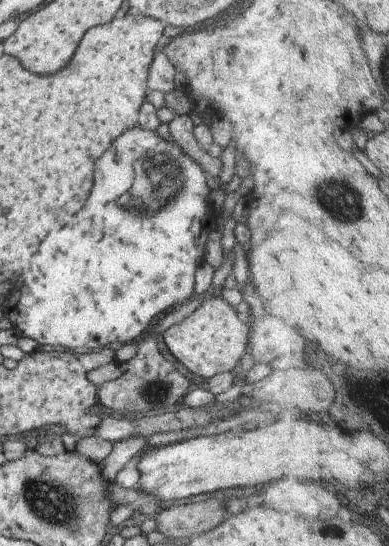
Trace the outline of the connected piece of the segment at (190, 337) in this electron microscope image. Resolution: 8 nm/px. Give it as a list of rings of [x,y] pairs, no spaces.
[[[209,296],[191,314],[161,334],[175,360],[183,364],[189,372],[201,378],[209,378],[217,373],[233,372],[237,368],[239,359],[245,354],[245,348],[252,343],[253,333],[256,332],[251,322],[235,314],[235,310],[221,297]]]

